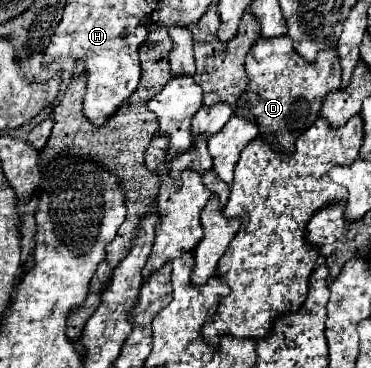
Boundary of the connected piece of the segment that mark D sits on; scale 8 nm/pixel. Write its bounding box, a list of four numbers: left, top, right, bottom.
[235,36,341,152]

